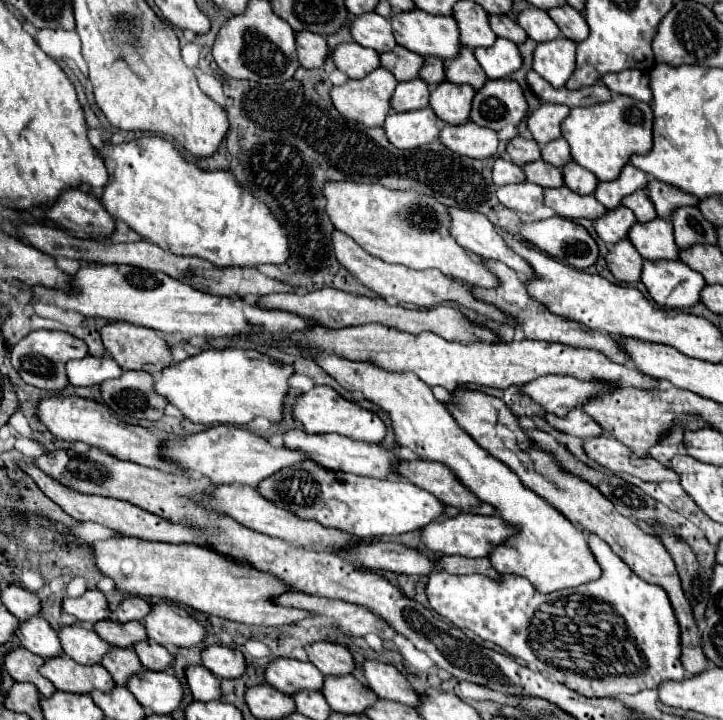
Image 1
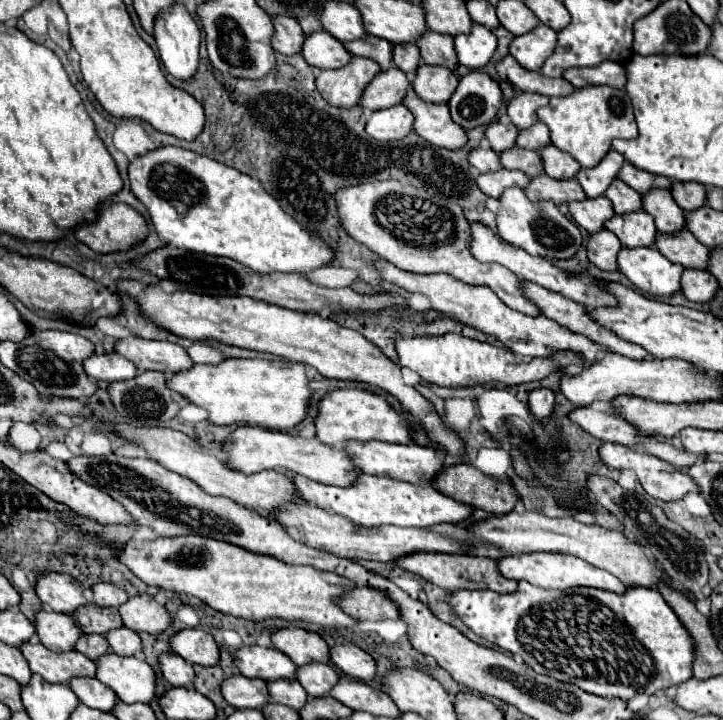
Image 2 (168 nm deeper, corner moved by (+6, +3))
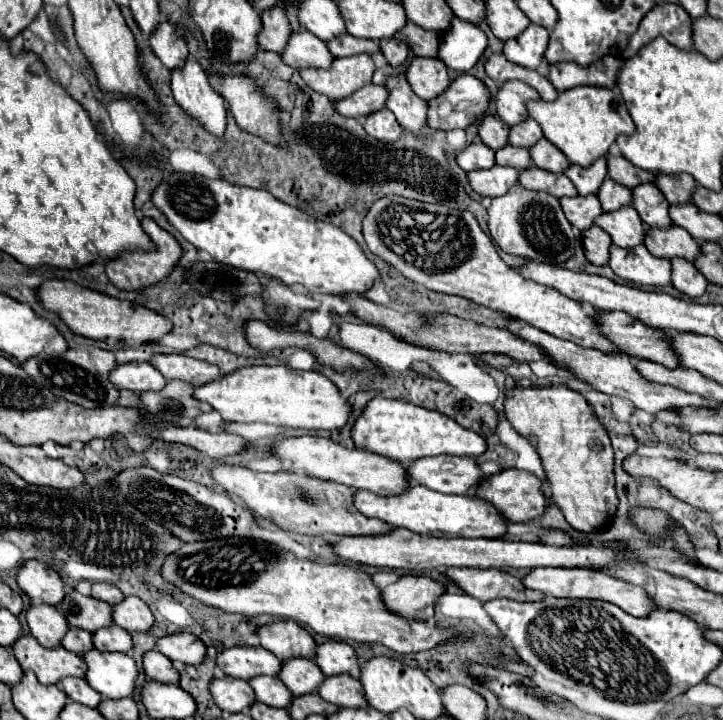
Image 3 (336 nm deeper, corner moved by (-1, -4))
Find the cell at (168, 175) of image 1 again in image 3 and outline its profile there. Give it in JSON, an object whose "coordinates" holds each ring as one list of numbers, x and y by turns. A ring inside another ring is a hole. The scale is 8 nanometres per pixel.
{"coordinates":[[174,172,166,176,152,196,158,210,166,214,170,224,182,232,182,236,192,242,198,250,208,252,212,258,238,266,254,274,268,274,282,280,286,286,300,284,312,294,344,296,344,294,364,294,380,278,378,268,364,256,356,240,352,240,344,230,334,224,316,220,306,212,276,200,266,190,252,190,244,186,230,184,226,180,208,180,202,176,192,176,184,172]]}

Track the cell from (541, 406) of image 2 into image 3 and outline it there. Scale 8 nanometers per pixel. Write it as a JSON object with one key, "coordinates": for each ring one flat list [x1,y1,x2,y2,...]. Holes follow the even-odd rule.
{"coordinates":[[516,384,514,390,506,396,506,418,510,420,512,428,524,438,530,438,530,434,536,434,538,444,536,450,542,458,544,474,548,484,552,486,552,498,562,510,566,522,576,532,596,532,608,526,610,518,616,514,618,508,618,496,614,490,614,452,608,438,606,428,600,424,598,416,592,412,588,400,580,394,570,390,568,386,522,386]]}

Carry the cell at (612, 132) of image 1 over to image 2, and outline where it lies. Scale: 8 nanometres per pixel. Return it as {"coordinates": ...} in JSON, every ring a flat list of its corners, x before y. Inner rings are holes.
{"coordinates":[[609,85,581,87,567,97,553,97,547,107,537,111,539,119,551,129,551,141,563,153,569,153,581,167,593,167,601,163,601,157,611,149,613,139,637,137,637,123,633,105,623,89]]}

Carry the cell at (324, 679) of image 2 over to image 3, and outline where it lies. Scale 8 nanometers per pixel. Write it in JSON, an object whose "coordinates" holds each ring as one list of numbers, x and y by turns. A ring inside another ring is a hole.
{"coordinates":[[290,658,282,662,278,678,294,696,304,696,308,692,316,692,324,680,324,674,308,658]]}

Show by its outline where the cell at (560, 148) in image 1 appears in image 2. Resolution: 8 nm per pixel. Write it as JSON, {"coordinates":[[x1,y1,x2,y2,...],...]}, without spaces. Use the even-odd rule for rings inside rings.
{"coordinates":[[537,123,525,131,519,131,517,137,517,147,521,149,531,149,531,151,541,151,541,147,547,147,549,141,549,129,545,123]]}

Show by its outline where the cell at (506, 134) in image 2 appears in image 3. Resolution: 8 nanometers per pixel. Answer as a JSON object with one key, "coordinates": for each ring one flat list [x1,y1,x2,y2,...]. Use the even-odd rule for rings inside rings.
{"coordinates":[[484,116,478,124,480,140,492,150,498,150,508,144,508,130,508,124,504,124,498,116]]}

